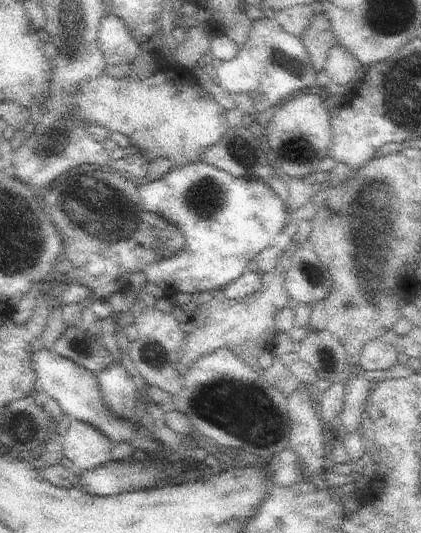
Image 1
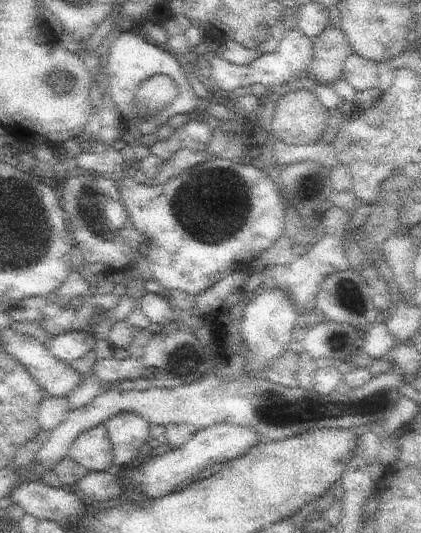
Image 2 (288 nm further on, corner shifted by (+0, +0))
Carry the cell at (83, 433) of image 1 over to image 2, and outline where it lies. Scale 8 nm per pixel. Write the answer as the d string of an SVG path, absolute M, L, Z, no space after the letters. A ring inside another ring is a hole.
M99 424L79 434L69 448L69 458L87 472L109 472L113 466L113 448L105 428Z

